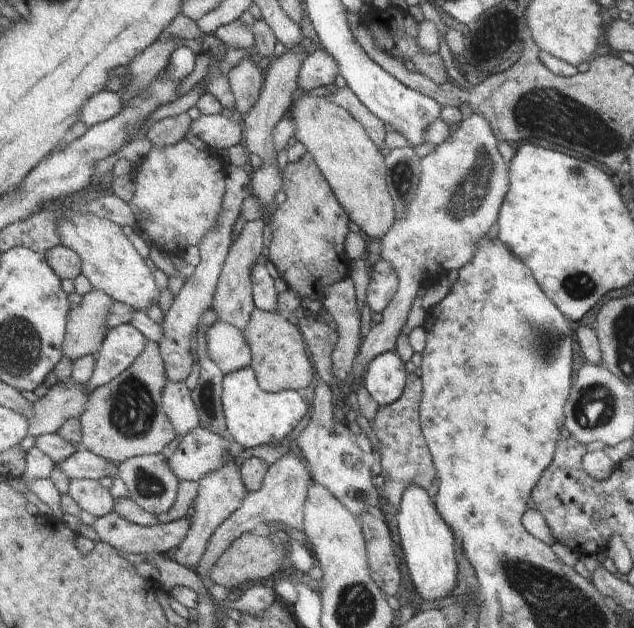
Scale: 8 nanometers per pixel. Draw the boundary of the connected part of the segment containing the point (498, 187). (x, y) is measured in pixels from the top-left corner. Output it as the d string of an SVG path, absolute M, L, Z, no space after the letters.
M472 113L465 120L459 121L451 130L449 138L436 145L433 153L420 158L420 175L415 196L406 204L402 219L394 221L391 228L379 240L380 258L386 260L398 278L398 287L389 304L380 312L381 321L372 326L355 359L352 376L341 387L344 393L361 383L369 362L378 354L393 351L395 339L400 334L410 304L419 287L427 289L430 280L435 280L440 273L457 270L472 257L476 242L496 224L498 210L505 193L508 191L508 165L496 149L497 140L491 132L487 121Z

